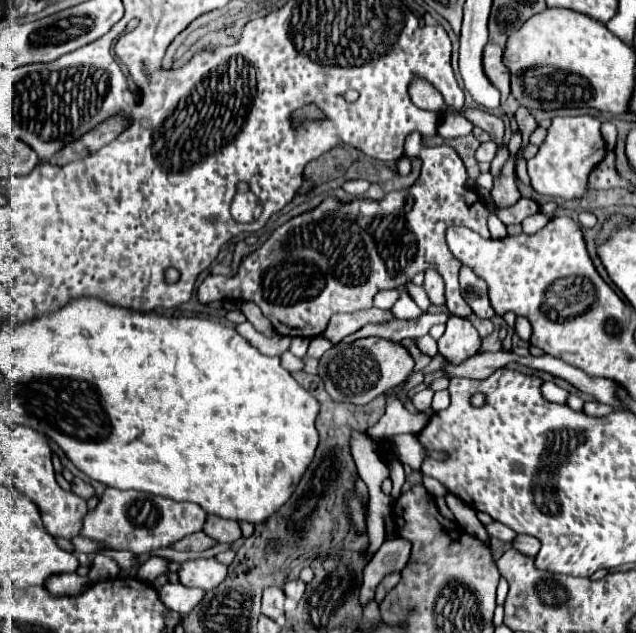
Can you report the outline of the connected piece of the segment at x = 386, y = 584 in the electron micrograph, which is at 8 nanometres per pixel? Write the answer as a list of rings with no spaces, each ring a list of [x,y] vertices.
[[[391,572],[391,574],[387,574],[381,582],[379,582],[379,586],[377,586],[377,594],[375,594],[375,600],[377,602],[381,602],[383,598],[385,598],[385,594],[395,586],[399,582],[399,572]]]

